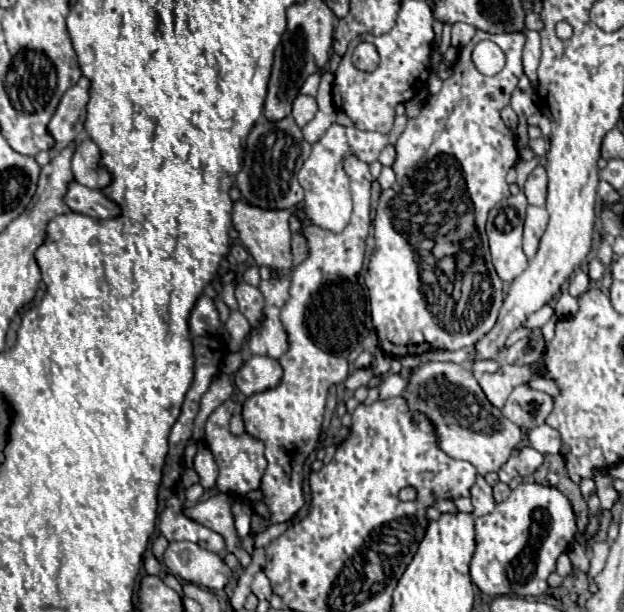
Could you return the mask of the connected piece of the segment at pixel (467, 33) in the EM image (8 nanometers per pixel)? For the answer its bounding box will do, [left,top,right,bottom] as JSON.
[451,22,476,48]

